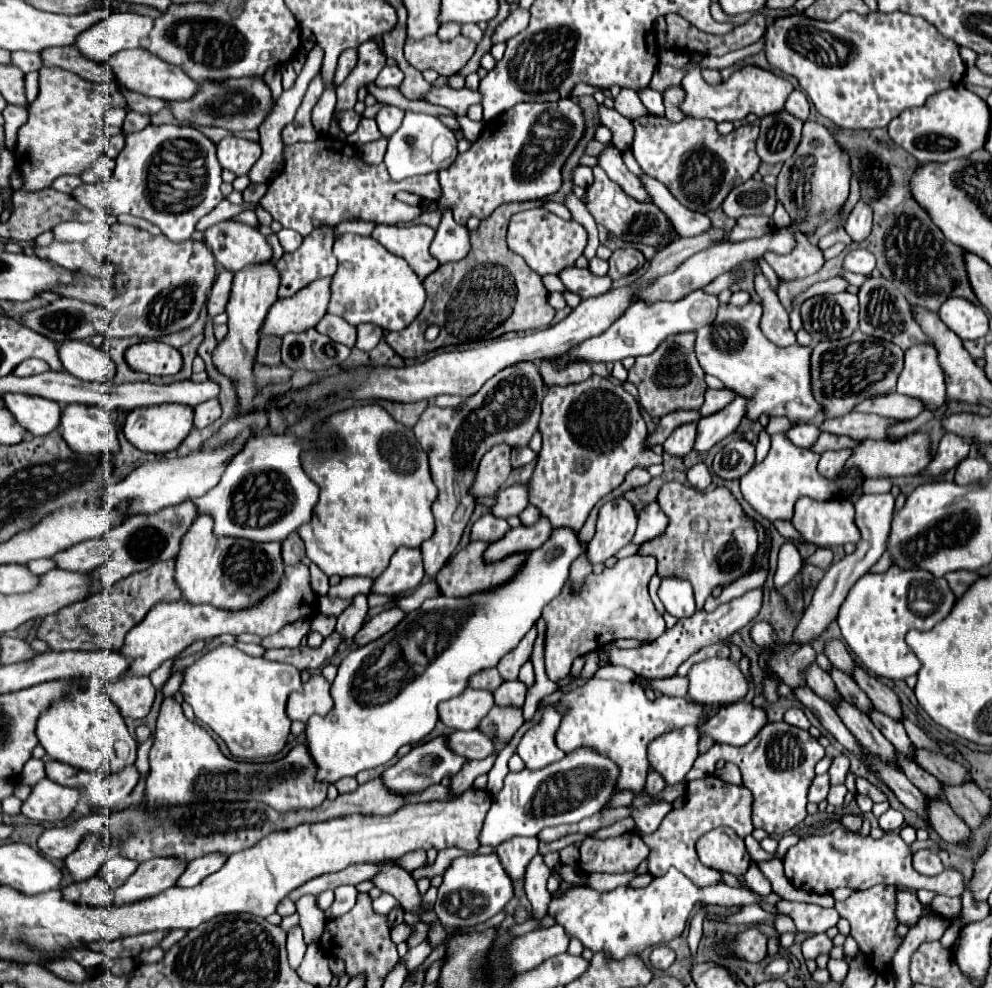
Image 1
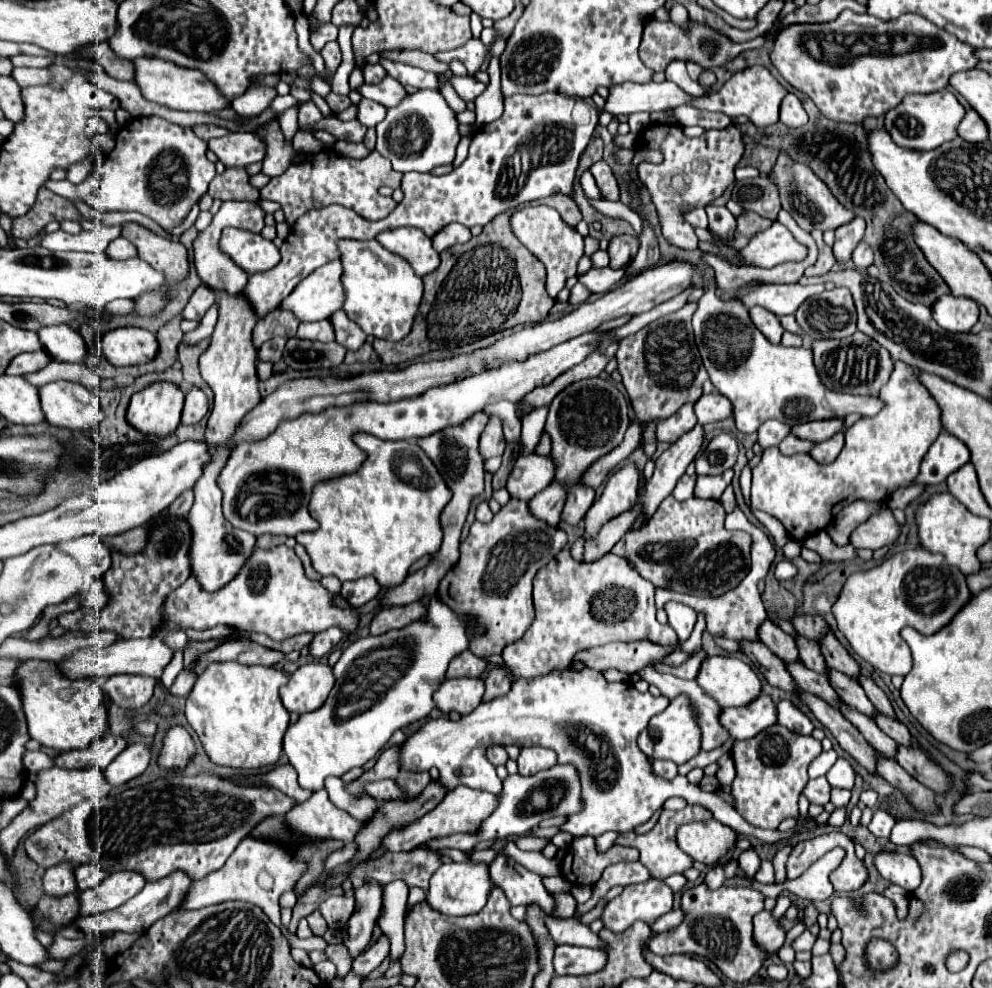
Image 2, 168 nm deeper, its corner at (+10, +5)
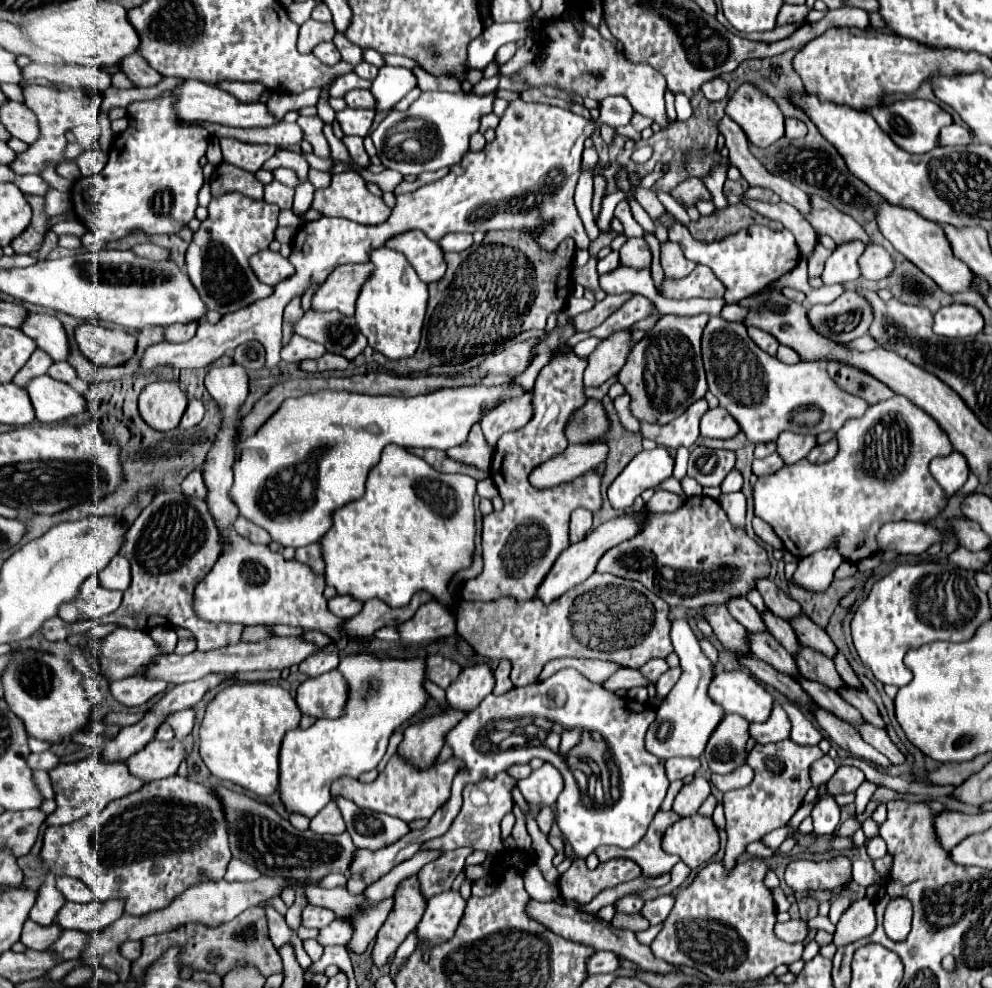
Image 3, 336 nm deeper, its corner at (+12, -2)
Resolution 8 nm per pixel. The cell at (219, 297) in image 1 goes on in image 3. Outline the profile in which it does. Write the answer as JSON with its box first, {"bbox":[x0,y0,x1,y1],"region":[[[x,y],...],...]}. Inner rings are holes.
{"bbox":[164,324,196,342],"region":[[[172,324],[164,328],[164,340],[166,342],[186,342],[196,334],[196,324],[194,326],[184,326],[184,324]]]}

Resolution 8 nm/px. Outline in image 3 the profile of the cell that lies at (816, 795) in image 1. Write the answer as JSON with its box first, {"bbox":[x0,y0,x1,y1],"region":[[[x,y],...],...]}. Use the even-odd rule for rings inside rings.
{"bbox":[812,796,840,836],"region":[[[832,796],[822,798],[814,810],[812,810],[812,820],[814,820],[814,832],[820,836],[830,836],[838,824],[840,824],[840,808]]]}

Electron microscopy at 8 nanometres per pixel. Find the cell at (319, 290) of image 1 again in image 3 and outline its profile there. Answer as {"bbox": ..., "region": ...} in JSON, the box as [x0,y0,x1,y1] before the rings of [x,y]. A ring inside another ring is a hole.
{"bbox":[312,264,372,316],"region":[[[344,264],[338,266],[320,286],[312,298],[314,310],[340,310],[346,316],[352,316],[356,310],[356,298],[360,296],[360,286],[372,274],[372,264]]]}

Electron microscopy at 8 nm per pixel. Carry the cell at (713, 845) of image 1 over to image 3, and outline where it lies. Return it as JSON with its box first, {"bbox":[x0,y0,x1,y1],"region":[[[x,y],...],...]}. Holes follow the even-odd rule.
{"bbox":[662,814,720,870],"region":[[[694,814],[680,818],[666,830],[662,848],[668,854],[680,856],[680,860],[694,870],[718,852],[720,838],[712,818]]]}

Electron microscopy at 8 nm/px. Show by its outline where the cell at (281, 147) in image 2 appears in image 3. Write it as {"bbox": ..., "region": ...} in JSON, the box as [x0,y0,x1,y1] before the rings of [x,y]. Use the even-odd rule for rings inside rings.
{"bbox":[274,168,300,188],"region":[[[278,168],[278,170],[274,170],[274,178],[276,178],[278,182],[290,186],[290,188],[296,188],[296,186],[300,184],[296,172],[292,172],[292,170],[288,170],[288,168]]]}

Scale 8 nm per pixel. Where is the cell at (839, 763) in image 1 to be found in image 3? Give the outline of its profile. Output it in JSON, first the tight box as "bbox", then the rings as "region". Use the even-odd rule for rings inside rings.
{"bbox":[828,766,864,796],"region":[[[840,766],[836,774],[828,780],[828,792],[832,796],[836,794],[846,794],[846,792],[856,792],[856,788],[864,782],[864,772],[852,766]]]}

